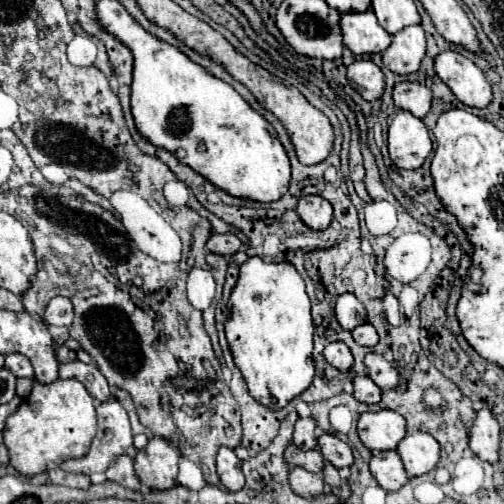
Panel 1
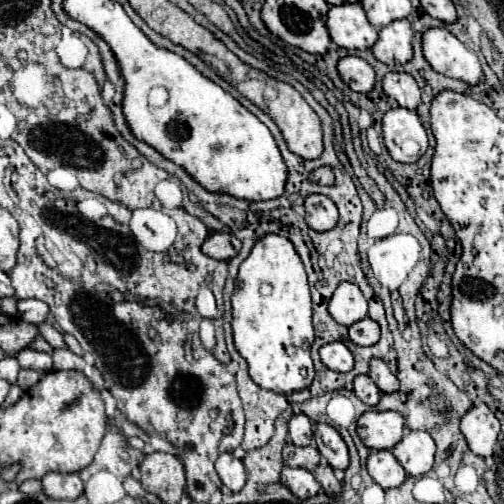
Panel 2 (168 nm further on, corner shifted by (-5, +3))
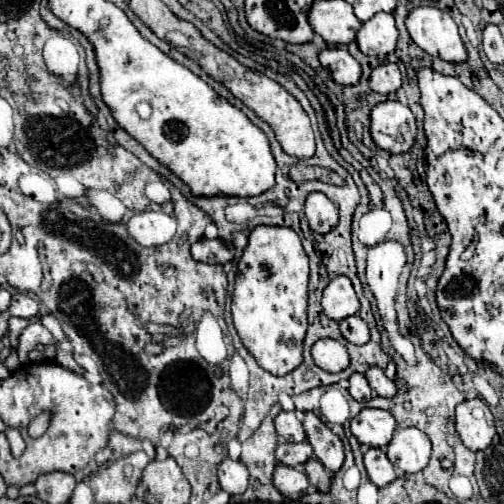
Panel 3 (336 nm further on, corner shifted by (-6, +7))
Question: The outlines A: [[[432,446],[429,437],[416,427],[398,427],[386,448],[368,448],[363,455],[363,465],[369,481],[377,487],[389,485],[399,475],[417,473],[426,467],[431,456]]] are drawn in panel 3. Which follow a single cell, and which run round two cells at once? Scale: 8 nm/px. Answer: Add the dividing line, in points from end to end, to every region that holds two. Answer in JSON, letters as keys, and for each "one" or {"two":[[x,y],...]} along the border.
{"A":{"two":[[385,449],[384,453],[398,475]]}}

